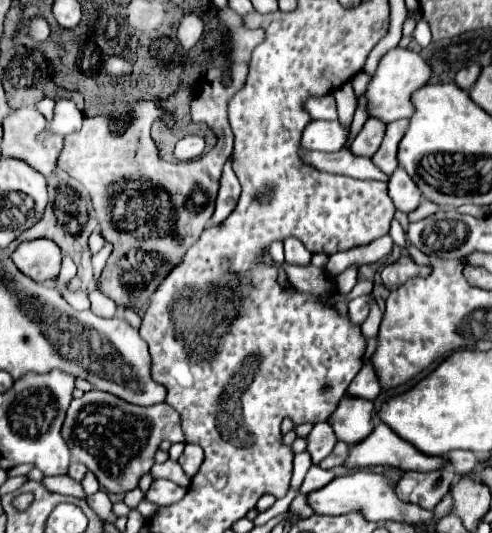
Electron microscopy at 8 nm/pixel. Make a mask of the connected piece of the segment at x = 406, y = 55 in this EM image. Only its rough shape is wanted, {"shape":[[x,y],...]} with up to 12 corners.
{"shape":[[392,49],[366,97],[384,123],[412,117],[412,93],[432,77],[428,61]]}

